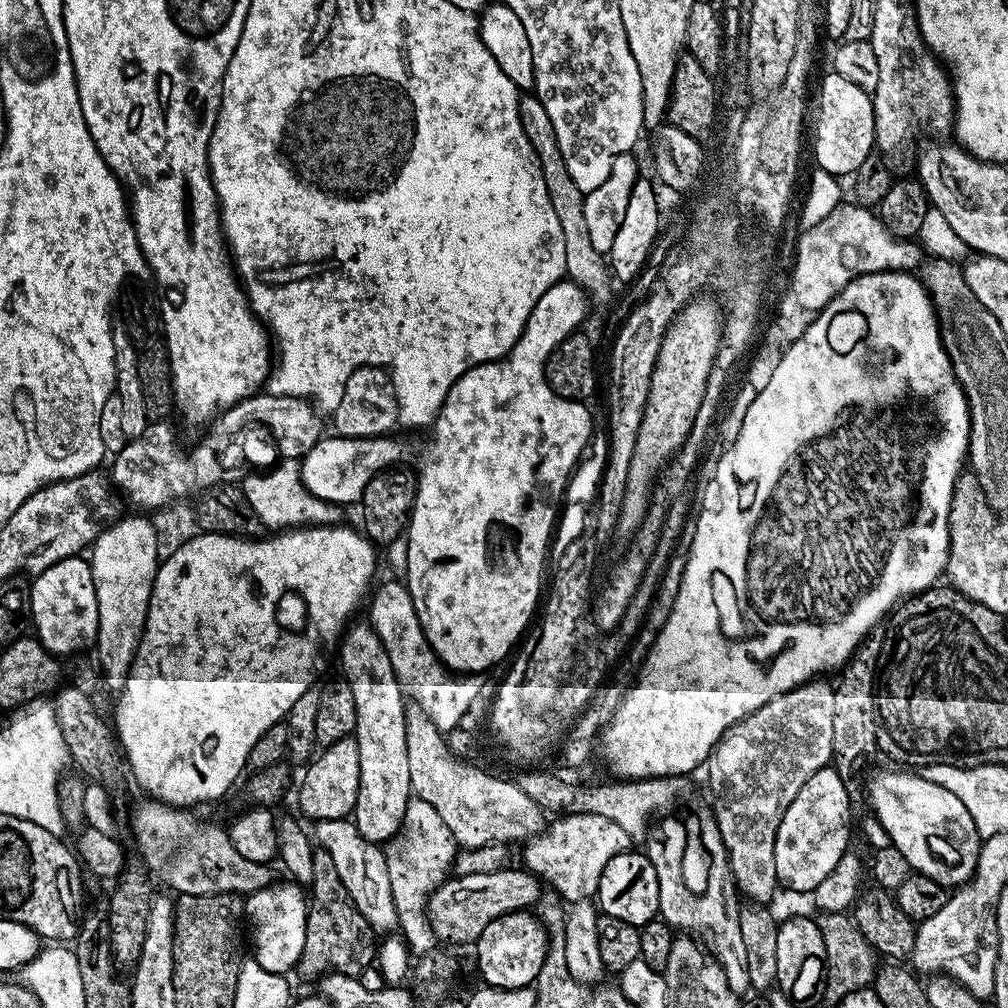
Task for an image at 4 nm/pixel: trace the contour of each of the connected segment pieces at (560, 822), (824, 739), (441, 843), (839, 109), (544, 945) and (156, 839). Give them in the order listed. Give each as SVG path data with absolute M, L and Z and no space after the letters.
M599 814L561 815L553 819L539 835L523 845L523 867L536 876L550 880L551 889L564 902L595 897L606 862L629 851L633 842L617 823Z
M809 682L799 684L781 696L770 701L770 706L762 706L754 710L746 718L738 721L733 728L724 731L724 737L712 747L712 754L706 761L708 768L708 788L712 791L711 811L720 827L721 838L728 850L728 865L731 877L737 889L748 895L749 901L764 906L778 889L776 867L774 866L774 842L778 834L778 826L794 798L798 798L798 790L806 786L806 782L818 770L829 767L833 759L832 734L834 719L835 687L831 683Z
M412 798L406 806L400 831L392 837L386 853L390 886L393 888L393 898L397 906L398 928L409 951L415 957L424 956L435 949L436 939L428 924L425 907L431 893L449 878L457 851L457 842L451 836L449 827L442 822L438 811L430 803Z
M829 71L827 75L828 77L826 77L820 84L820 109L816 112L816 163L814 164L817 169L826 171L834 177L851 177L858 170L858 166L862 166L862 162L866 162L866 158L873 155L876 147L876 131L874 130L874 106L872 105L872 97L866 90L858 90L858 86L854 86L854 82L849 82L847 78L842 78L842 74Z
M531 911L506 913L494 918L474 941L476 968L490 988L526 988L535 985L548 953L550 937L544 925Z
M151 798L145 801L130 816L137 855L150 874L164 877L175 893L194 897L247 896L273 883L271 867L243 858L224 826L198 820L191 809L176 808Z

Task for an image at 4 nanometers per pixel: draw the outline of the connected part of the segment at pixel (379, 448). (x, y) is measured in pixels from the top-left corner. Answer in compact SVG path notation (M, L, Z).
M335 434L325 435L300 460L301 482L310 494L327 503L344 506L348 500L348 488L362 490L377 470L395 465L400 448L388 436L350 438Z

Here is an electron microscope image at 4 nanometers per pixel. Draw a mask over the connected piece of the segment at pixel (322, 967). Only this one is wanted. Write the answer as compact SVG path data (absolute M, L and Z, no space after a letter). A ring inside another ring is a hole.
M317 847L313 854L314 876L310 885L310 899L307 901L308 925L305 930L305 948L302 950L298 972L304 976L323 977L325 974L339 974L358 978L364 970L373 967L378 956L378 936L372 931L366 918L358 912L358 907L351 900L346 887L338 876L337 867L326 849Z

